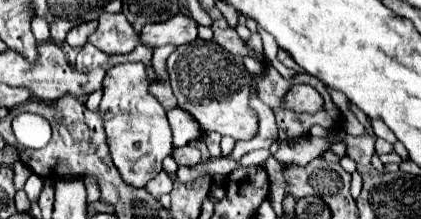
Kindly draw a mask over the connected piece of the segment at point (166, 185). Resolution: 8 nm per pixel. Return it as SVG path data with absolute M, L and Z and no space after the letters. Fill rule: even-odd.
M160 171L160 173L146 185L146 191L148 191L150 195L154 195L156 201L160 201L162 195L170 193L170 191L172 191L172 181L170 181L168 173L166 173L166 171Z

